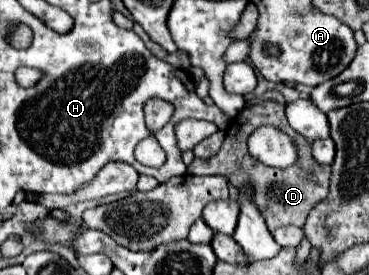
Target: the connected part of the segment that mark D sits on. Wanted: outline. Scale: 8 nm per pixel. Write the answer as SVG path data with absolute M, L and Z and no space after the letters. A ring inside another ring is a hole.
M265 101L265 103L257 103L257 105L247 105L233 121L235 123L231 123L229 129L225 131L225 141L223 141L221 151L209 159L195 157L193 163L187 167L187 173L189 175L225 175L225 177L229 177L229 181L235 187L241 187L241 183L251 181L255 187L255 203L271 231L281 225L303 227L309 211L327 195L331 167L315 163L305 139L299 139L297 133L289 127L289 123L285 119L285 107L281 103ZM261 125L273 125L273 127L285 131L293 139L293 143L297 145L297 163L295 165L279 169L279 167L261 165L261 161L251 157L251 153L247 151L247 137Z

